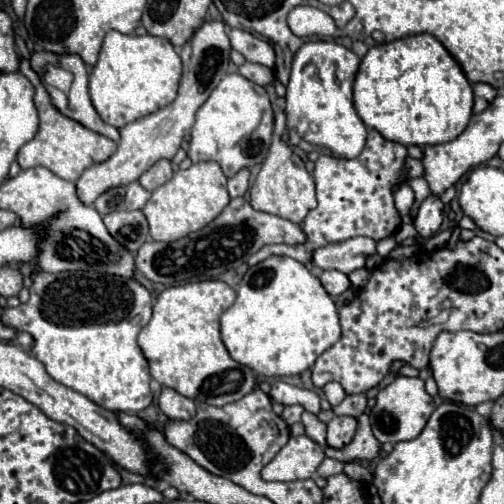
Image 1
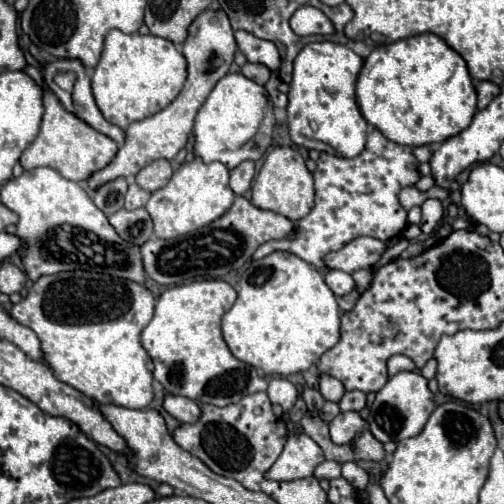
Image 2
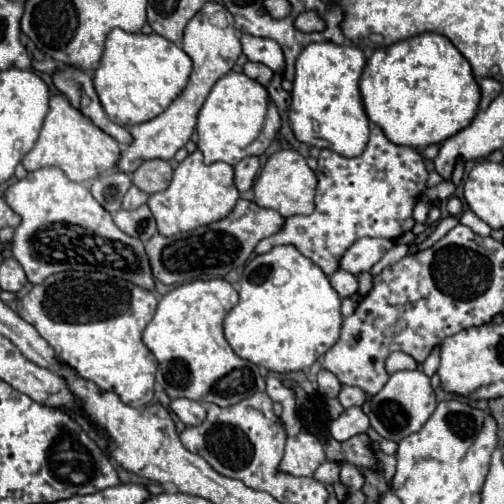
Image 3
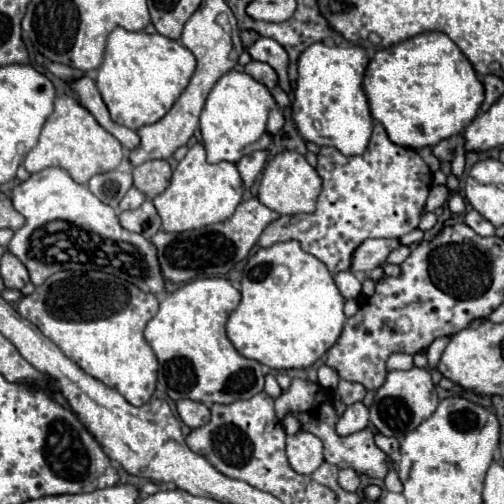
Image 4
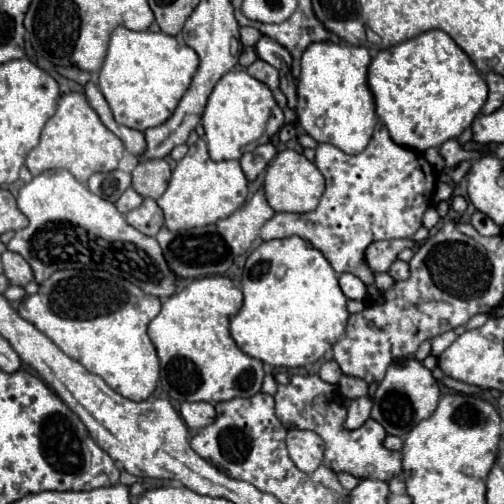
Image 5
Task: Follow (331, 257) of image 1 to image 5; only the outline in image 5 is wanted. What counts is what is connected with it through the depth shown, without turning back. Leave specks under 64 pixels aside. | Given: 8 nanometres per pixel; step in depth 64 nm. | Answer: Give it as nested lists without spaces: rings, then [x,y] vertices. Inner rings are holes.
[[[378,240],[372,242],[364,252],[364,262],[374,272],[386,272],[396,260],[396,254],[404,248],[412,248],[412,240]]]

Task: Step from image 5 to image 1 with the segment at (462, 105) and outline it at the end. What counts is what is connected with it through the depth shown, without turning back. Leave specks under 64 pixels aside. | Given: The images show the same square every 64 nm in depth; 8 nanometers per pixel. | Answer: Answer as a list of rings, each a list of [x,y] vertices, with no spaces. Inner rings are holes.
[[[414,34],[388,44],[376,44],[362,58],[354,80],[354,108],[362,122],[368,128],[378,130],[386,140],[396,140],[404,146],[432,146],[454,140],[468,126],[472,104],[472,86],[466,80],[460,64],[432,34]]]

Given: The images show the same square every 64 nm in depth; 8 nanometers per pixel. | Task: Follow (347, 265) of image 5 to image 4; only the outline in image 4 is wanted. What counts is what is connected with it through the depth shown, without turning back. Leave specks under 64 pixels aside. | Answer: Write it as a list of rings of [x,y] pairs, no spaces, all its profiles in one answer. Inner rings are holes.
[[[378,122],[366,152],[360,156],[342,156],[330,146],[320,148],[316,172],[322,178],[316,212],[280,216],[264,230],[258,246],[270,248],[278,242],[298,240],[302,250],[324,262],[332,274],[348,270],[352,248],[362,240],[400,238],[412,232],[422,218],[422,206],[432,188],[432,172],[418,152],[390,142]]]

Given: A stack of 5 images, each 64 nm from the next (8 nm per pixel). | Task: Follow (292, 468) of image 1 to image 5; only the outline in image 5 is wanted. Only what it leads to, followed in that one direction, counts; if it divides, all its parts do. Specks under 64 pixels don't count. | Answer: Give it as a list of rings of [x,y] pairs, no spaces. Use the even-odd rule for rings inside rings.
[[[290,430],[286,438],[290,460],[298,470],[312,474],[324,458],[324,442],[310,430]]]

